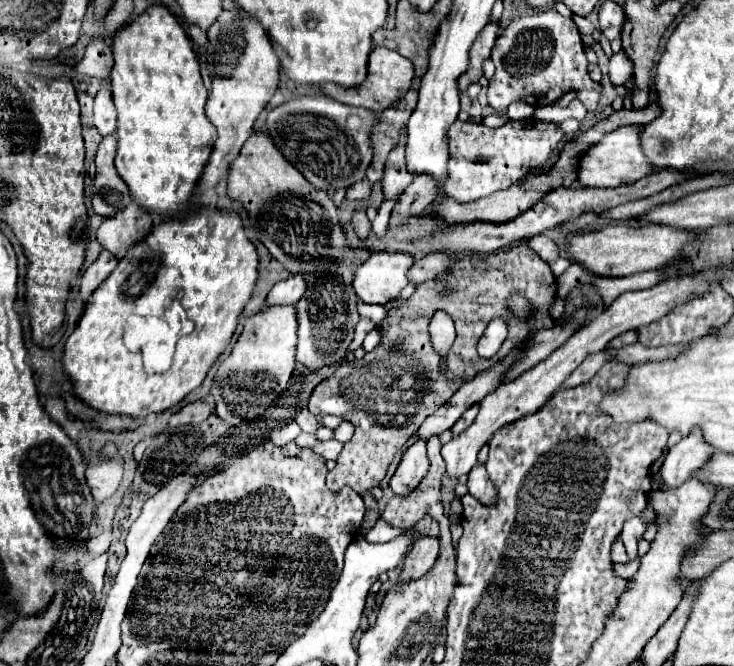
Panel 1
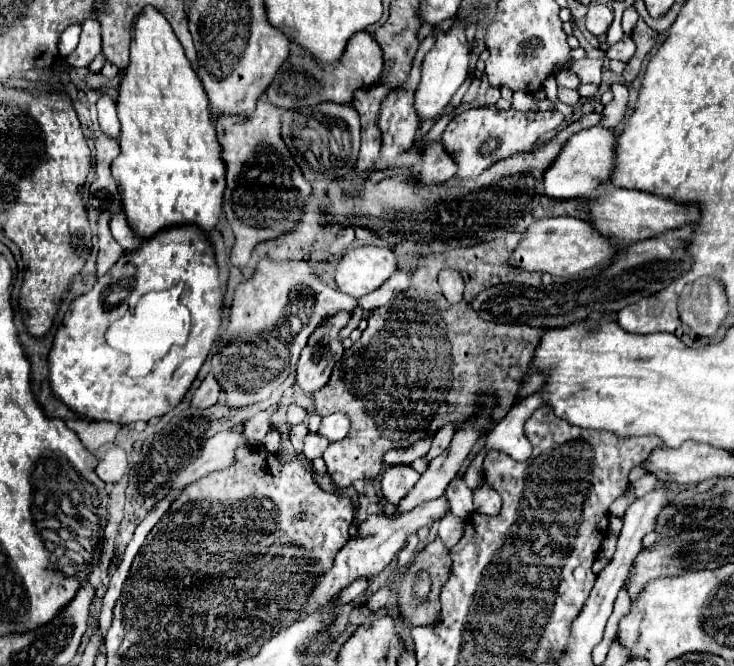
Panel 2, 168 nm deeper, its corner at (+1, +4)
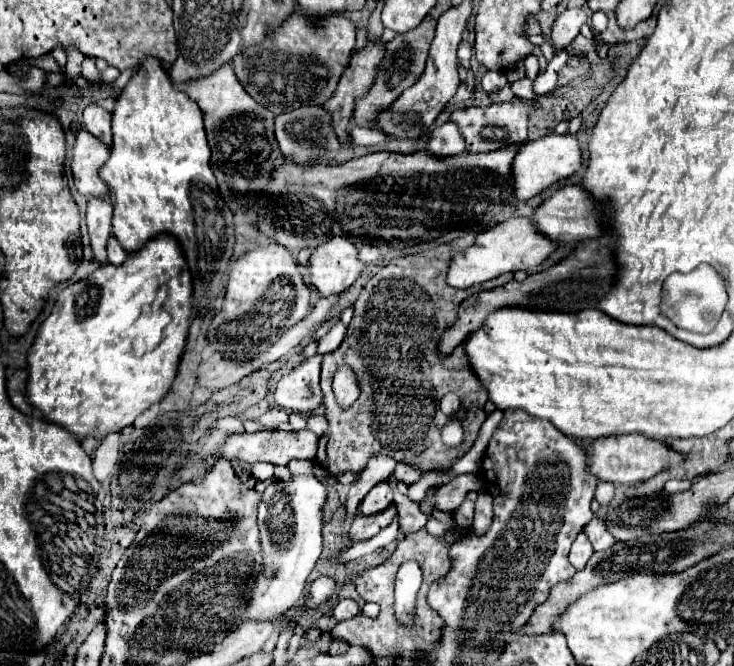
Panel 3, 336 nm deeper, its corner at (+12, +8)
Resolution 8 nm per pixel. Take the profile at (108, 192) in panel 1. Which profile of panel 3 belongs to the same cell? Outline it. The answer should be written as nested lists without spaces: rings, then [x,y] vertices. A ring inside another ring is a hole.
[[[80,130],[76,134],[70,168],[74,176],[74,186],[80,194],[96,196],[96,198],[108,196],[108,186],[98,174],[100,168],[106,164],[108,156],[110,156],[108,146],[92,138],[86,130]]]

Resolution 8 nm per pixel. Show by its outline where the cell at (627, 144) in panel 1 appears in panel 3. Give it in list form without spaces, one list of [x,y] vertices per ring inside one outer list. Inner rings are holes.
[[[548,134],[542,138],[526,140],[522,148],[516,152],[512,160],[512,180],[514,180],[514,198],[516,200],[530,200],[536,194],[540,194],[544,188],[556,184],[562,178],[572,176],[574,172],[580,170],[580,146],[576,136],[564,134]]]

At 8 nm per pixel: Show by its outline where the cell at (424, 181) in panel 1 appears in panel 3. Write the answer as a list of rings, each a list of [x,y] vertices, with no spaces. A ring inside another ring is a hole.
[[[446,122],[444,126],[434,128],[428,140],[428,150],[436,156],[452,156],[462,154],[466,150],[466,144],[464,138],[460,136],[460,130],[456,130],[456,124]]]

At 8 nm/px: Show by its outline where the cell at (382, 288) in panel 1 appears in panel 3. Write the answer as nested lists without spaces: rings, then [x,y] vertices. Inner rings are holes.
[[[332,238],[324,244],[320,244],[318,248],[312,250],[310,260],[308,260],[308,276],[306,282],[316,288],[322,296],[332,296],[332,294],[340,294],[344,292],[364,270],[364,262],[358,260],[358,250],[352,242],[348,242],[346,238]]]

